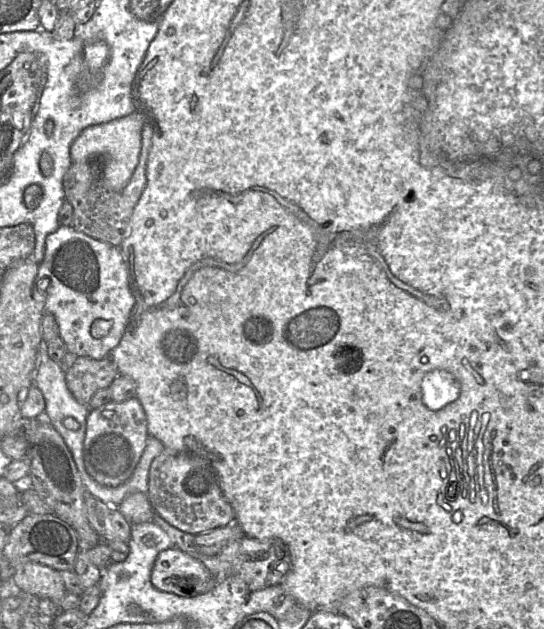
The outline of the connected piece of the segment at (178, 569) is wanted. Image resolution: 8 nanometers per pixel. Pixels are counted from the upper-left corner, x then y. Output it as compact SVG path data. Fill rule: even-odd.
M174 546L158 554L151 582L159 590L185 597L205 594L218 584L199 559Z

